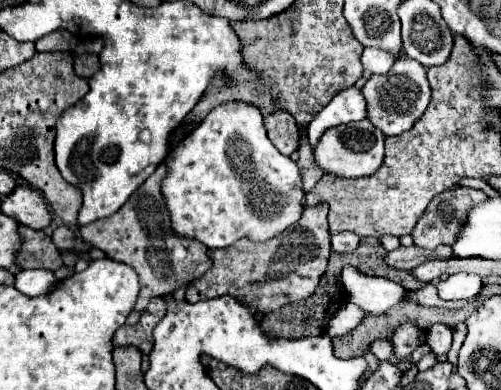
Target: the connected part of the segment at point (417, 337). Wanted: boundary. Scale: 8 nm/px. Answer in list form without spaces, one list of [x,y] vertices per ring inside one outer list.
[[[402,322],[394,328],[390,344],[392,344],[392,352],[398,360],[408,358],[420,344],[424,342],[424,330],[416,326],[416,322]]]

